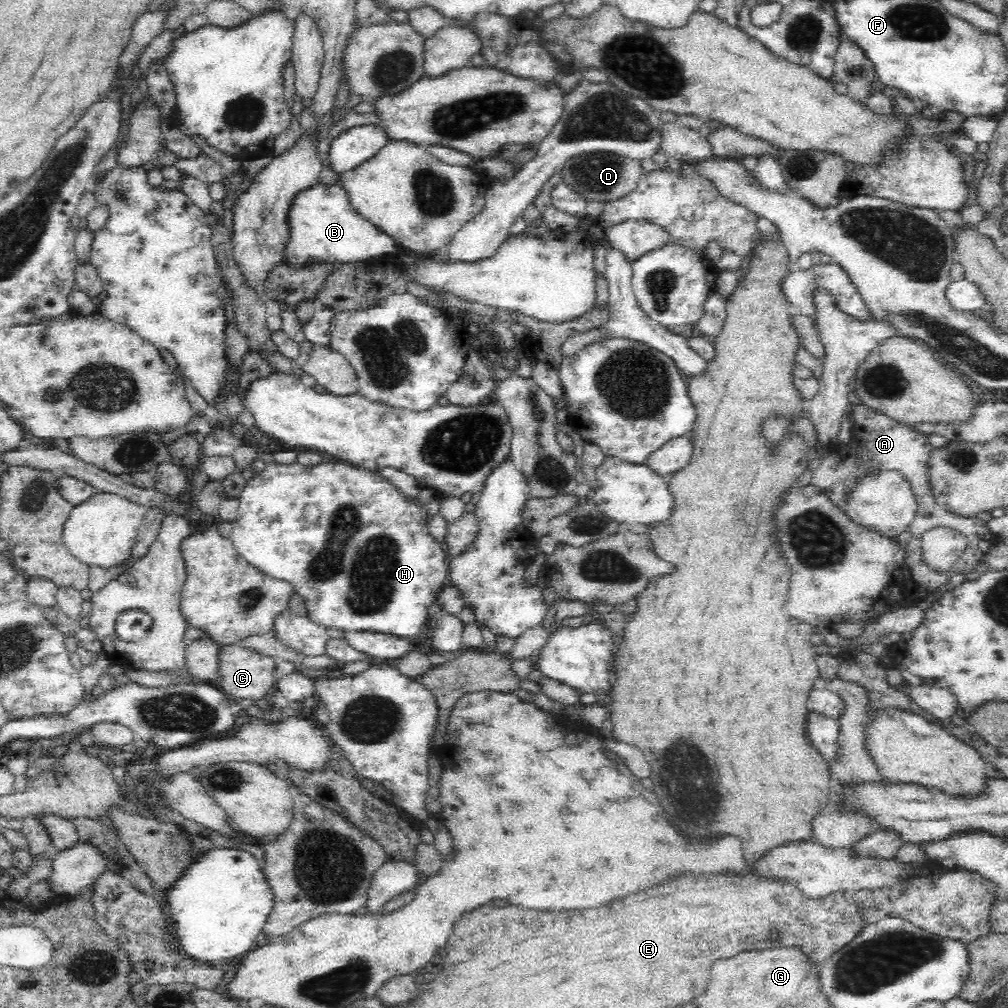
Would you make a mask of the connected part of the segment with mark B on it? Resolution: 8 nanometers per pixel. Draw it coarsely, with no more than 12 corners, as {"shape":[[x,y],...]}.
{"shape":[[340,184],[298,193],[283,260],[356,263],[396,255]]}

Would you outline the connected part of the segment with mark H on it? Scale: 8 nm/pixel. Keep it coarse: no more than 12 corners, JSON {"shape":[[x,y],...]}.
{"shape":[[342,460],[247,479],[231,540],[312,621],[411,639],[430,512]]}

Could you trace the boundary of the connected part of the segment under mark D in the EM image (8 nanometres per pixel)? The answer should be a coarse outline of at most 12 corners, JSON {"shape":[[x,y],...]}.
{"shape":[[612,152],[582,153],[561,168],[587,201],[636,190],[642,161]]}

